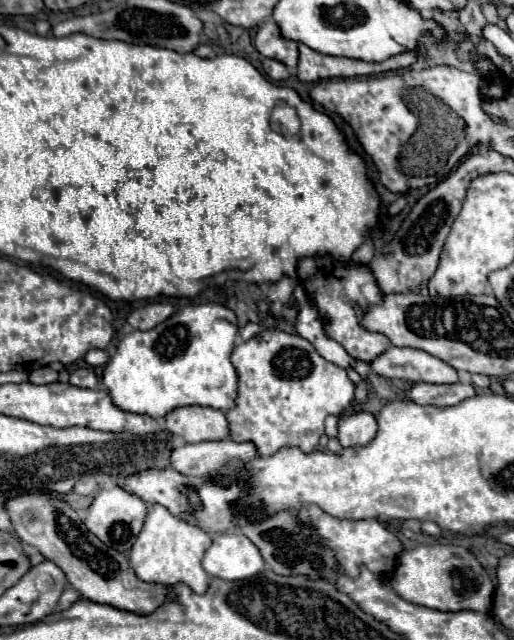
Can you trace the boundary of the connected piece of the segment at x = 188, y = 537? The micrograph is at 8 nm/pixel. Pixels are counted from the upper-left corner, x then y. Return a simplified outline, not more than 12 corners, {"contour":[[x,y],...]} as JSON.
{"contour":[[152,505],[130,551],[140,581],[206,593],[212,539]]}

